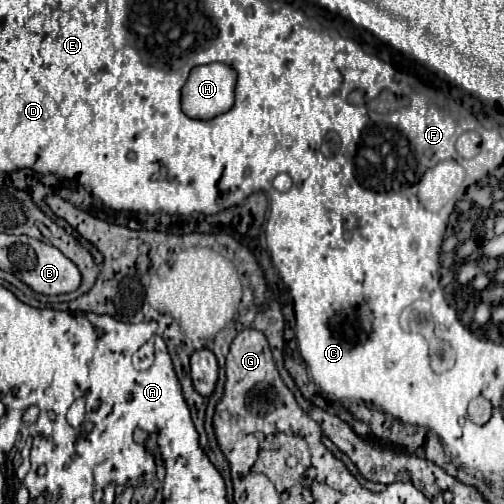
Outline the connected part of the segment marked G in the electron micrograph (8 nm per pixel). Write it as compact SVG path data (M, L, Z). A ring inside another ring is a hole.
M243 330L235 336L227 356L225 372L227 372L225 396L217 404L213 426L215 426L219 446L231 466L231 478L235 482L235 478L241 478L243 472L251 472L251 466L255 464L255 458L259 452L259 442L255 438L255 432L259 428L273 428L275 424L275 420L271 420L269 414L291 414L291 416L307 416L307 414L301 410L295 396L281 380L263 332ZM259 384L265 384L265 394L255 394L255 402L247 402L245 400L247 392L251 392ZM269 384L271 384L271 394L267 390Z

